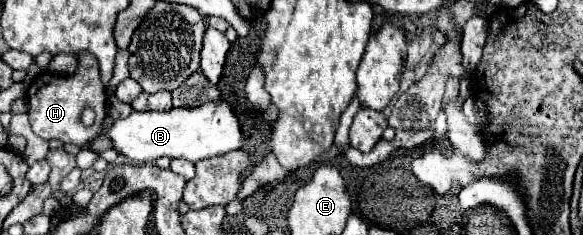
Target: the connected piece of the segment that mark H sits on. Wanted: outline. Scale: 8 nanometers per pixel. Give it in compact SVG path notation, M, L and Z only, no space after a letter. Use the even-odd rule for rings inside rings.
M80 53L78 69L70 77L56 77L52 73L38 75L28 87L28 117L30 117L32 131L44 141L60 139L62 143L72 143L80 147L88 139L96 137L106 117L106 89L100 81L96 59L88 57L88 53ZM84 109L92 109L96 113L96 119L90 127L80 121Z

